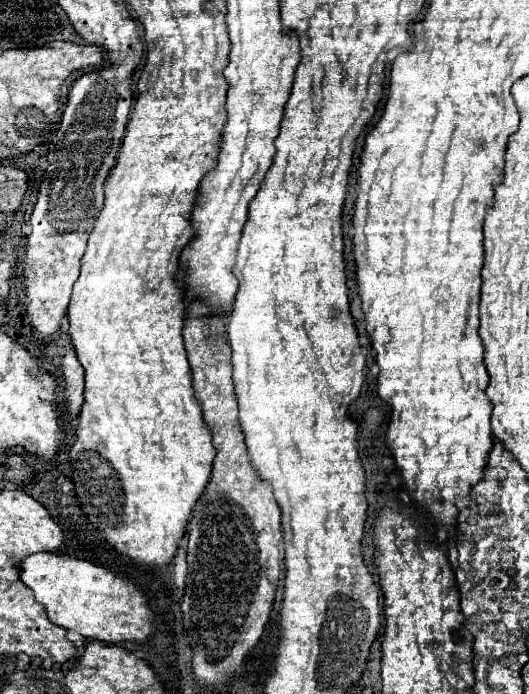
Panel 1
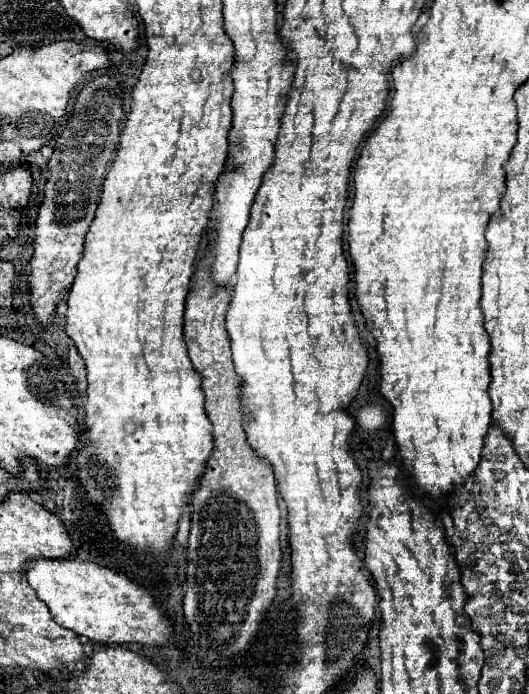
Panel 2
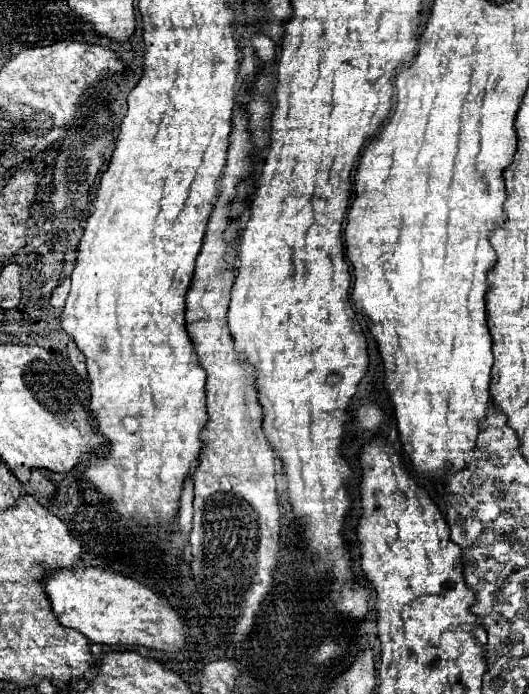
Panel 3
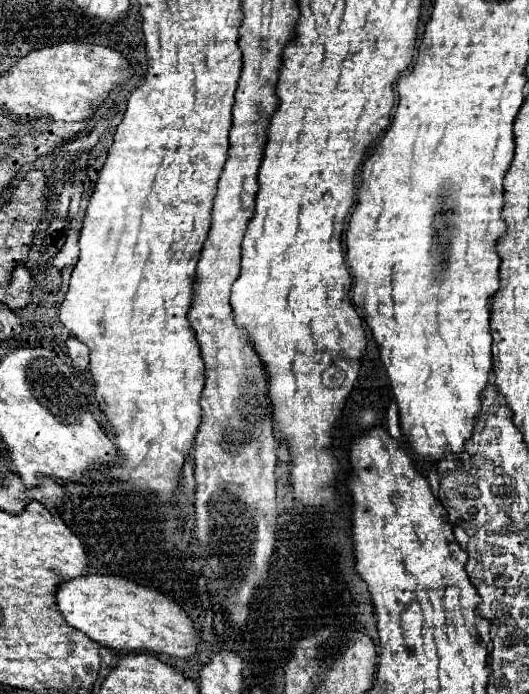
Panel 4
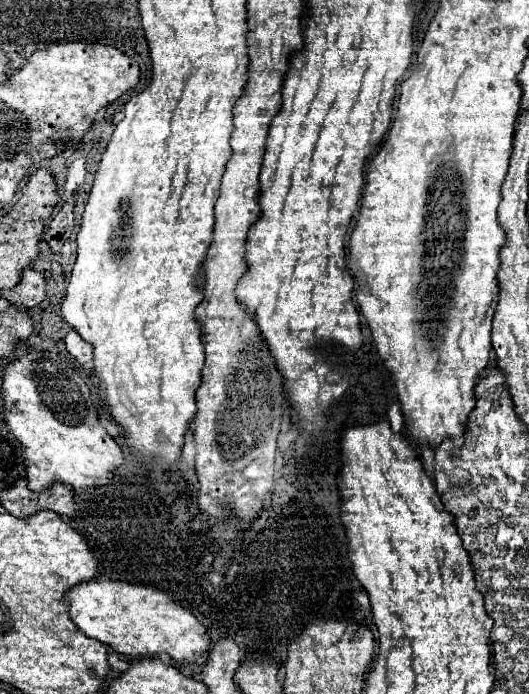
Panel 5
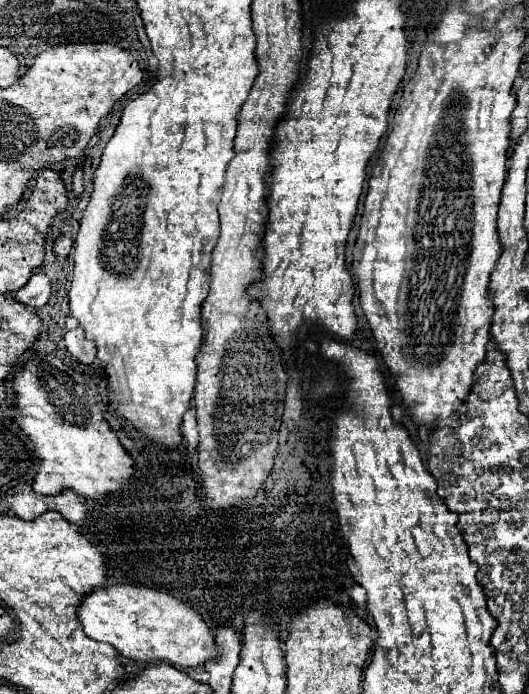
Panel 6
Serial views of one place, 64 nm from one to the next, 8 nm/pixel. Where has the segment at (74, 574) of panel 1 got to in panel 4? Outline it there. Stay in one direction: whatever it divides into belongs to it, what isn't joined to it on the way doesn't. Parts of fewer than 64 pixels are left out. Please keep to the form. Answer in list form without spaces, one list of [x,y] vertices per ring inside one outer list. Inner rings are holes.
[[[82,574],[74,580],[64,580],[58,588],[56,588],[56,604],[60,614],[64,616],[66,624],[82,630],[86,636],[90,636],[90,640],[98,642],[100,646],[106,648],[114,648],[114,650],[150,650],[150,652],[166,652],[170,656],[192,656],[196,654],[196,646],[200,644],[192,620],[188,618],[188,614],[174,604],[172,600],[168,600],[164,594],[150,590],[146,586],[140,586],[132,580],[126,580],[122,576],[112,576],[112,574]]]

